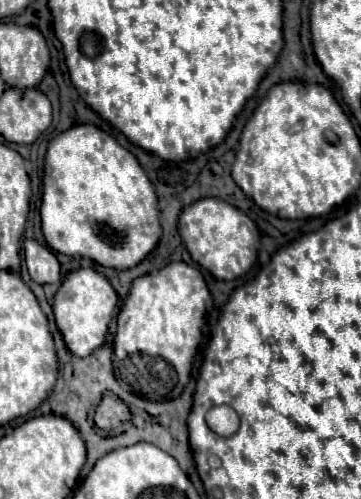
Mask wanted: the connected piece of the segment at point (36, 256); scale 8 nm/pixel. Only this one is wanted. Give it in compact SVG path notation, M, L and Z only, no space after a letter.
M25 240L23 250L29 276L33 278L33 282L43 286L43 284L55 284L59 280L59 262L53 250L37 244L35 240Z

